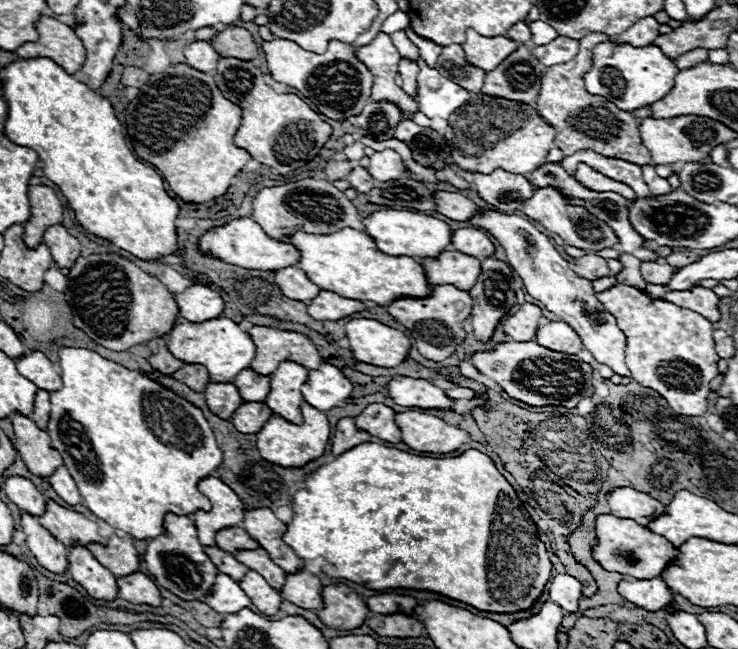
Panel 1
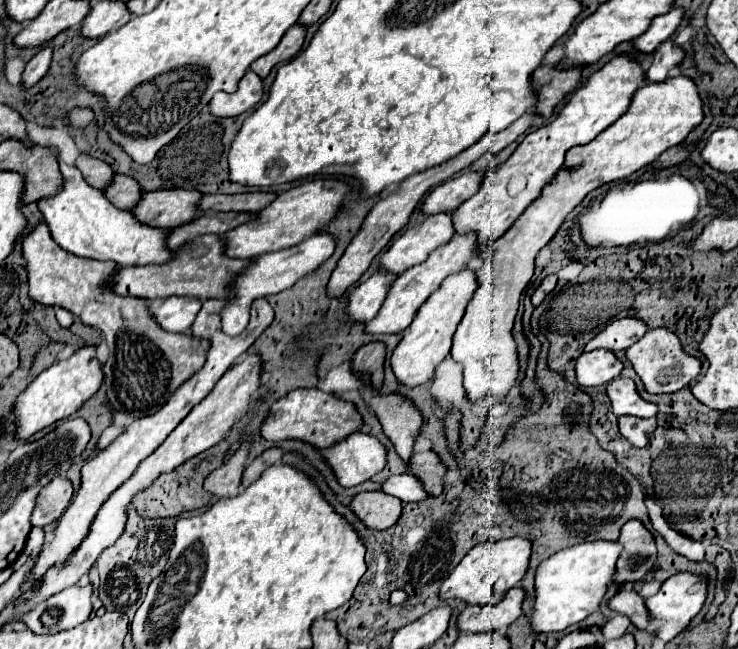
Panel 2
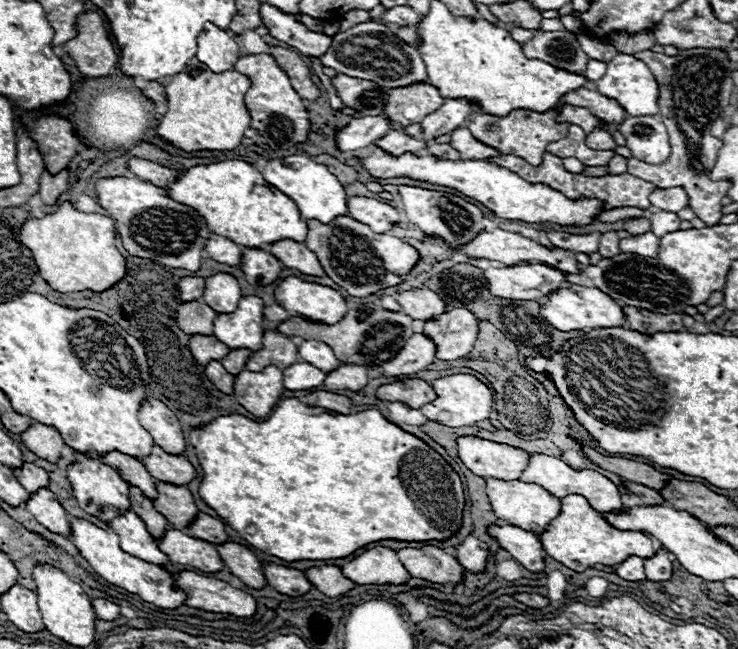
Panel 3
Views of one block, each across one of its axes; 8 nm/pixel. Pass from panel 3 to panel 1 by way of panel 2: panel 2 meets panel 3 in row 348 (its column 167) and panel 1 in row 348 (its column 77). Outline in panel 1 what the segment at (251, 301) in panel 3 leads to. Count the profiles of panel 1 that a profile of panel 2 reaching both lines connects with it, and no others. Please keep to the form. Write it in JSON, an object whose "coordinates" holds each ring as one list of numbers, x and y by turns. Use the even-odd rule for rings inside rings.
{"coordinates":[[214,318,214,320,202,322,202,324,184,322,170,332,166,346,184,364,206,366,206,370,210,372,210,380,214,380,214,382,234,382,234,376,238,376,238,372,248,368,256,356,256,346,254,346,250,334,242,332,240,326,236,322,232,322,230,318]]}

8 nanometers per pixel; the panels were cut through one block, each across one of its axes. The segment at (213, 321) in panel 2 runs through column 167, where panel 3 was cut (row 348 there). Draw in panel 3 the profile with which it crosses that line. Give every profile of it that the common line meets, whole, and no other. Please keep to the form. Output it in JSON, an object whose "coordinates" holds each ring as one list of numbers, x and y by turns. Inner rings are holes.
{"coordinates":[[414,334,402,352,394,356,394,360,382,364,386,376,400,376,400,374,416,374,426,370,436,360,436,344,426,334]]}

